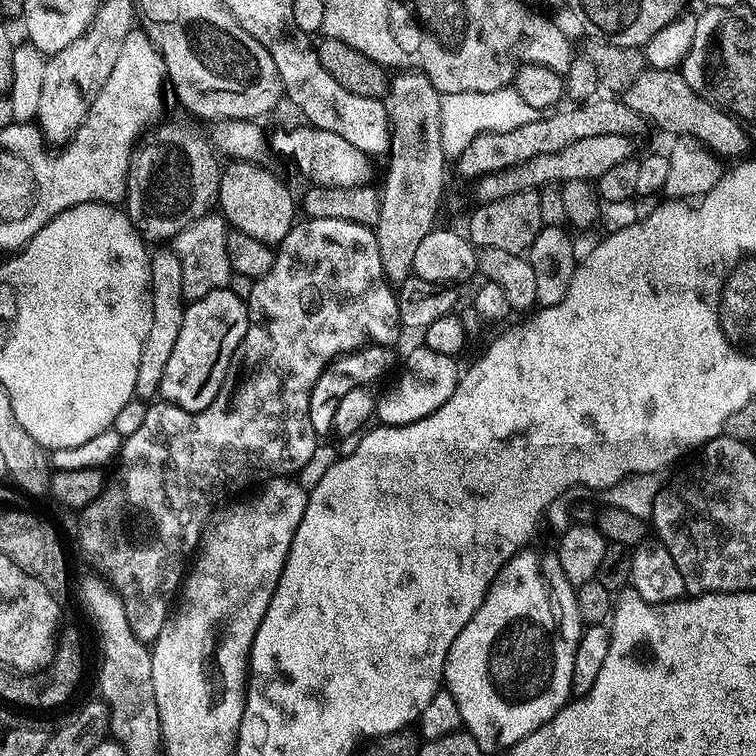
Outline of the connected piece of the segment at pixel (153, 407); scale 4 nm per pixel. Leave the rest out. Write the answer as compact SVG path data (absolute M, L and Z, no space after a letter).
M304 218L290 230L290 234L286 234L284 241L275 249L275 253L274 266L265 276L255 281L250 290L250 298L246 301L248 305L248 329L238 346L238 350L234 350L234 358L230 358L226 378L222 382L214 402L210 402L210 406L206 406L206 410L201 412L187 412L167 402L149 403L145 407L149 408L145 410L140 425L129 436L127 433L123 437L118 457L120 476L114 477L113 480L111 477L107 481L102 495L96 498L94 502L90 502L90 506L86 506L79 513L80 544L100 563L101 569L99 568L99 571L103 573L108 583L115 588L116 593L122 598L122 606L126 606L126 618L130 622L130 630L134 630L134 634L139 640L155 642L158 638L162 626L167 622L170 615L174 597L186 575L184 563L187 562L188 555L190 555L190 560L193 553L197 551L206 531L206 525L213 519L217 509L229 498L239 497L241 495L239 492L243 488L248 488L251 484L263 485L269 480L276 479L277 476L291 477L293 474L299 474L302 466L306 466L306 462L310 462L310 454L314 454L318 443L314 426L310 426L310 394L314 382L318 382L322 370L331 364L336 357L343 356L346 352L355 352L357 348L363 348L369 342L392 346L395 345L395 340L400 336L401 323L398 314L398 302L396 301L397 289L390 283L388 275L384 273L382 254L378 252L376 233L369 225L346 222L338 218L316 218L314 220Z

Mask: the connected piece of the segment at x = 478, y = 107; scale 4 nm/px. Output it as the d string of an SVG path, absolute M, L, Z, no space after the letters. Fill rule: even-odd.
M512 86L478 94L443 94L440 98L440 117L444 155L448 158L458 158L478 134L514 130L518 126L526 126L526 122L539 120L541 115L542 113L534 110L534 106L529 106Z

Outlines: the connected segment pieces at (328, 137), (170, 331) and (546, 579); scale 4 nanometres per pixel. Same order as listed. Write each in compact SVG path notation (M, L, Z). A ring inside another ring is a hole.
M301 124L294 128L278 130L270 136L270 148L282 158L292 160L299 172L317 187L354 186L367 183L370 176L371 157L356 146L346 141L346 138L328 130Z
M160 246L151 253L150 270L152 271L152 309L154 318L150 322L150 334L146 334L142 346L142 362L138 362L138 382L136 396L151 401L159 393L162 374L166 370L166 362L178 343L178 333L182 330L182 318L186 301L182 290L182 262L180 253L175 247Z
M521 550L507 560L488 588L482 606L462 626L462 634L454 638L450 654L446 654L443 687L458 702L460 723L484 754L503 754L514 742L522 742L526 734L534 734L538 726L550 722L572 696L574 654L582 631L576 588L562 574L560 559L548 554L543 564L539 554L532 551Z

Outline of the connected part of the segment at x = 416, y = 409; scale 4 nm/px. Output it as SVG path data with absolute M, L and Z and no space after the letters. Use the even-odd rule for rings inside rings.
M422 344L406 358L396 386L377 399L375 417L381 425L408 425L428 417L438 406L449 400L457 386L460 368L448 355L437 354Z

